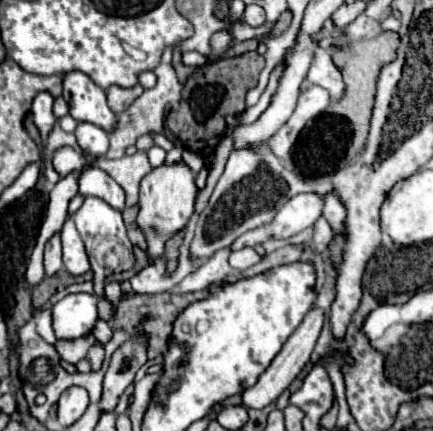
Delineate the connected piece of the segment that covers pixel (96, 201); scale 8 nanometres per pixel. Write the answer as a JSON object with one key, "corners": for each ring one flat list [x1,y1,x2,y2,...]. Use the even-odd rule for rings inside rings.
{"corners":[[87,197,81,209,73,215,75,227,85,243,91,271,93,271,93,291,97,297,105,297,105,279,113,273,129,271,135,265,135,255,133,255,133,243,127,237,127,229,121,217,121,211,113,209,99,197]]}

